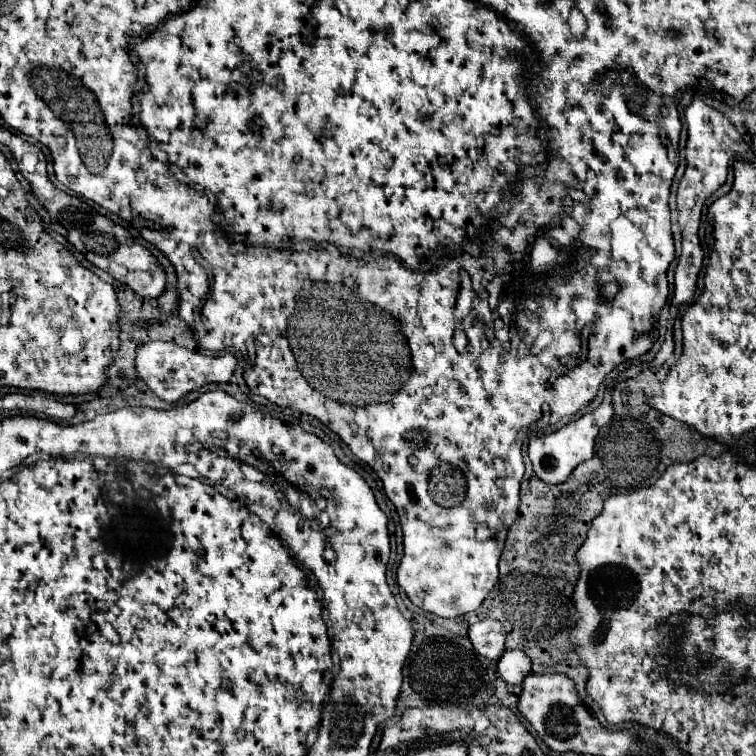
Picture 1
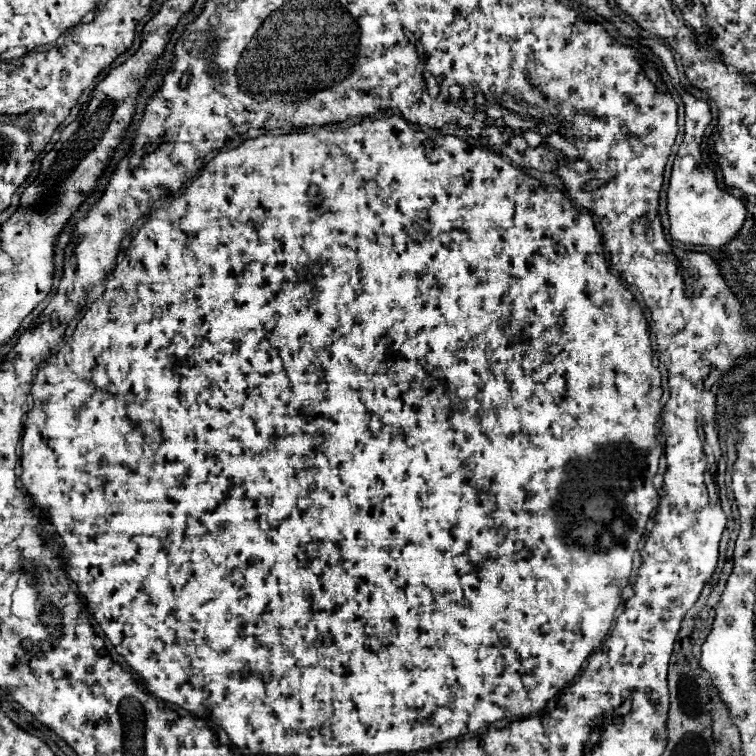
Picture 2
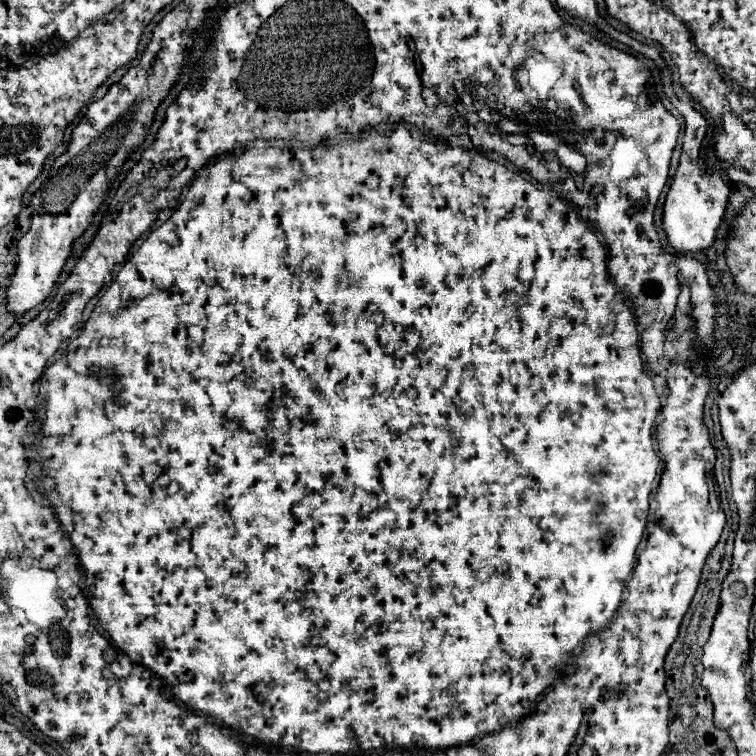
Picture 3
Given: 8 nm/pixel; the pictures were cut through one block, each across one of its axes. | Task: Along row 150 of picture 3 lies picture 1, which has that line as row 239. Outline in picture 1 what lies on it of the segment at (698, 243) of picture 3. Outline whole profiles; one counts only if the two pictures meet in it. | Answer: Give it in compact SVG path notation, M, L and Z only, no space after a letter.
M700 98L692 100L692 104L684 112L684 118L688 126L688 144L686 144L686 172L680 180L678 196L676 196L678 224L682 228L682 254L676 266L676 282L674 282L674 298L672 298L674 310L686 304L696 292L696 278L702 268L702 248L698 240L698 228L700 228L704 202L726 182L730 160L736 156L748 159L752 153L751 148L748 148L748 144L738 134L738 130L730 124L730 120L724 118L724 114L720 114L718 110L706 106Z

